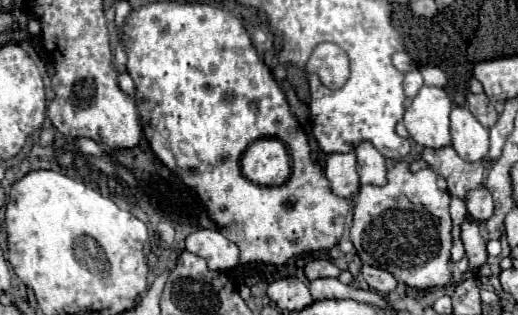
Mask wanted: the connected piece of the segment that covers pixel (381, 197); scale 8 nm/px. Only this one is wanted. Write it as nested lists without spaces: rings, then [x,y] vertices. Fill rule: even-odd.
[[[402,160],[388,170],[386,186],[362,186],[354,198],[354,220],[350,240],[368,266],[390,272],[398,282],[414,288],[444,288],[452,284],[452,220],[448,212],[450,194],[440,192],[430,168],[412,170]]]

